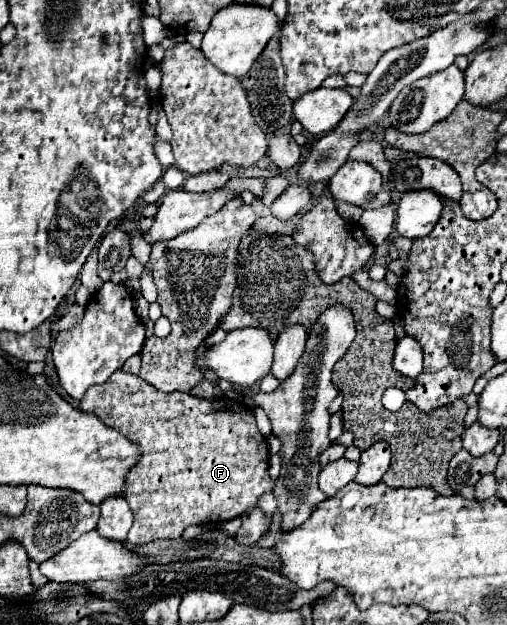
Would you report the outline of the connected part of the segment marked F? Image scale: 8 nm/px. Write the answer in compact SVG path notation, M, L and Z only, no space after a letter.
M114 371L102 385L90 387L80 399L80 409L94 413L104 425L120 431L140 447L140 461L132 465L124 479L124 495L134 513L128 543L146 545L158 539L178 539L188 525L222 523L258 507L260 497L274 491L276 481L268 473L268 443L260 435L254 413L238 401L198 399L190 393L160 393L140 375Z

